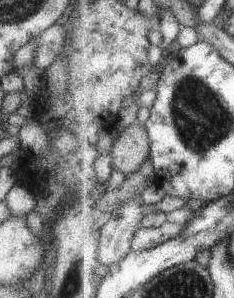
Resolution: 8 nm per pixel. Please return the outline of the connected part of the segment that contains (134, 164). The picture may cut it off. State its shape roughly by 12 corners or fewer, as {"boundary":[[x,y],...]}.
{"boundary":[[132,124],[118,137],[115,180],[132,175],[150,159],[148,129]]}

